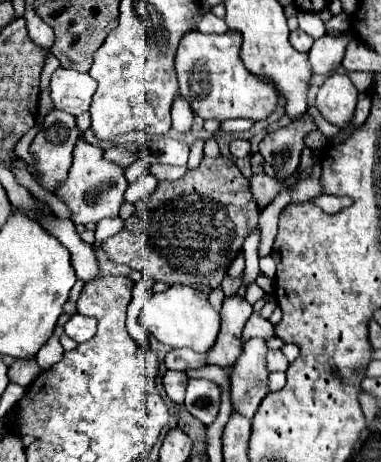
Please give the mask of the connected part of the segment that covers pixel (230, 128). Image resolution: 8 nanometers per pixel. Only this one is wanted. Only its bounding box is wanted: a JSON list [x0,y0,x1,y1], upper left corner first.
[220,119,254,133]

